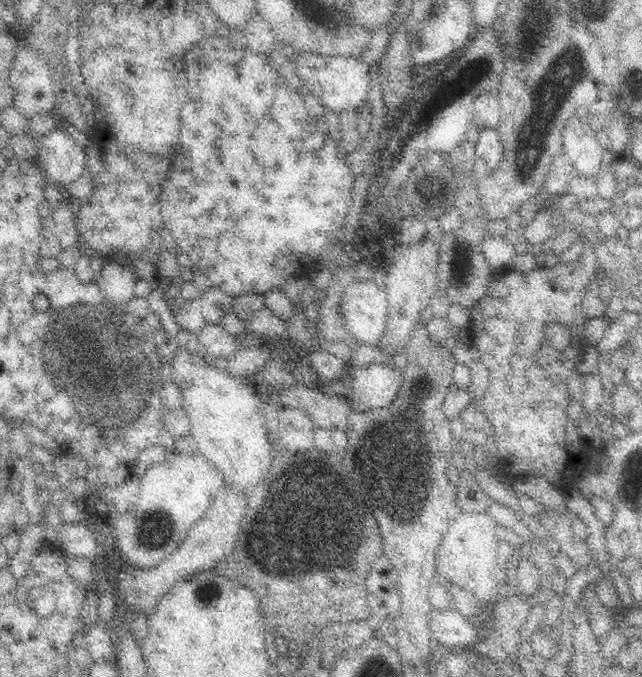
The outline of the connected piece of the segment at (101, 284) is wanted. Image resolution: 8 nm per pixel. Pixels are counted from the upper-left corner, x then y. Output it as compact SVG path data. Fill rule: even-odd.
M104 262L100 276L95 277L94 284L101 290L110 303L116 308L128 307L128 304L135 298L134 286L136 286L137 275L128 267L118 265L116 262Z

